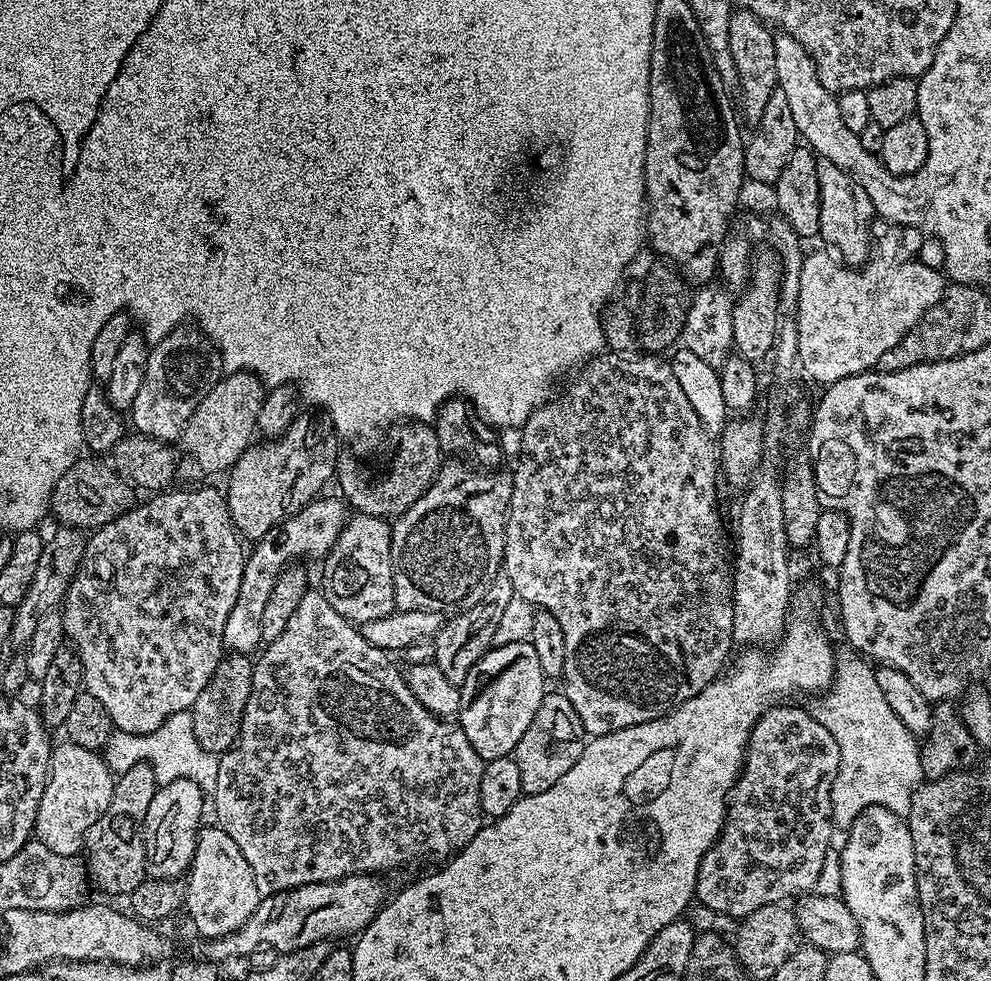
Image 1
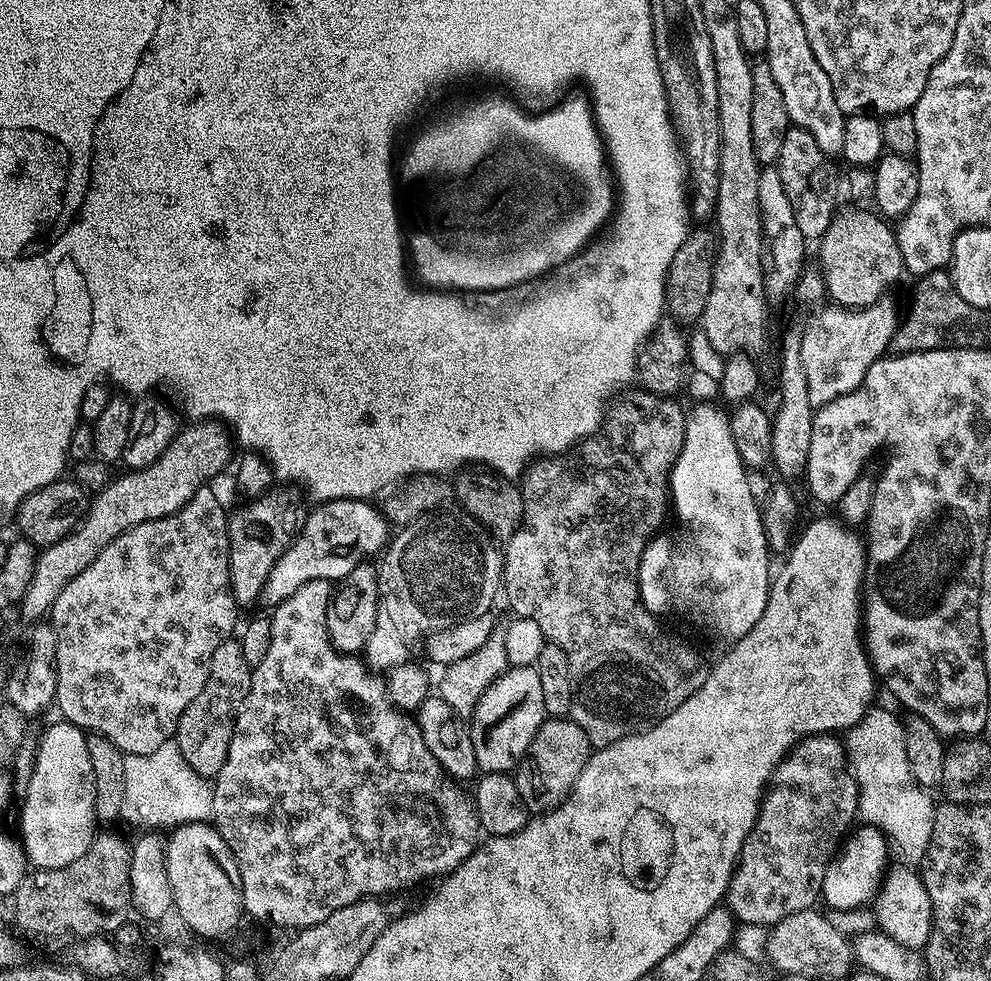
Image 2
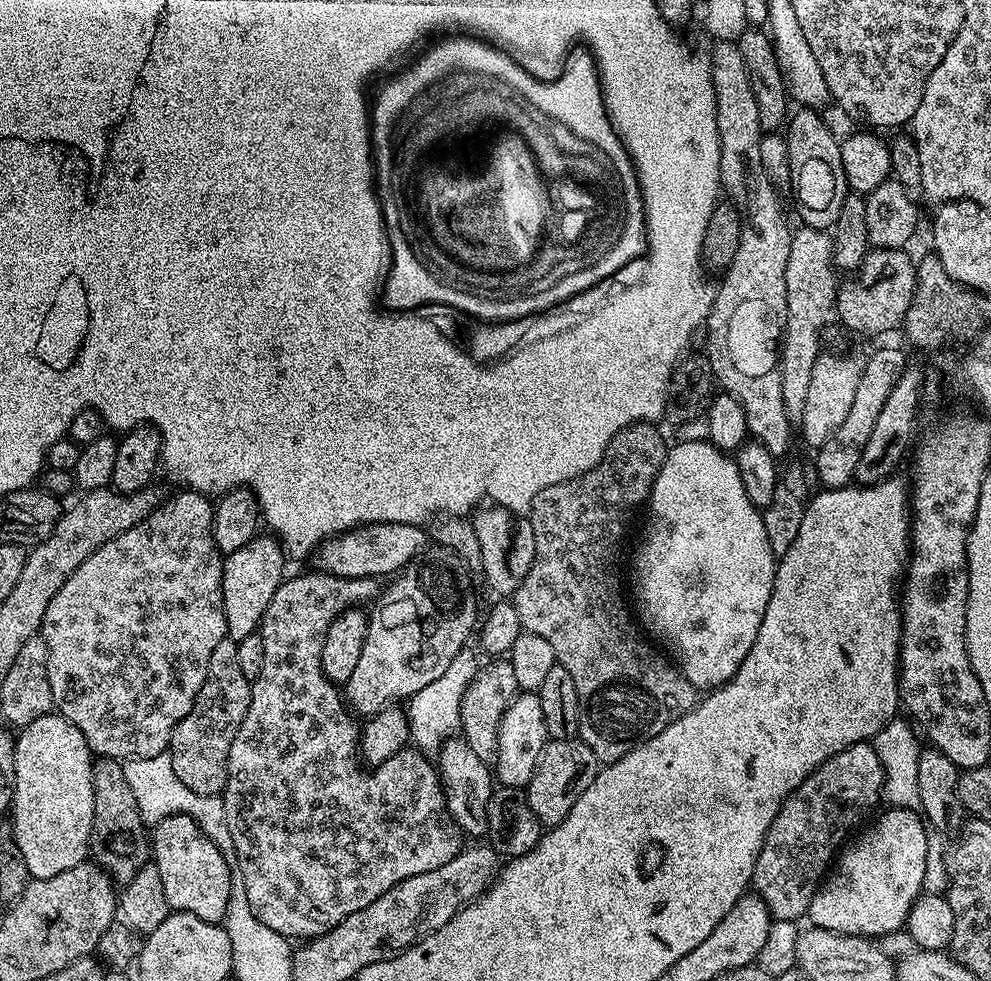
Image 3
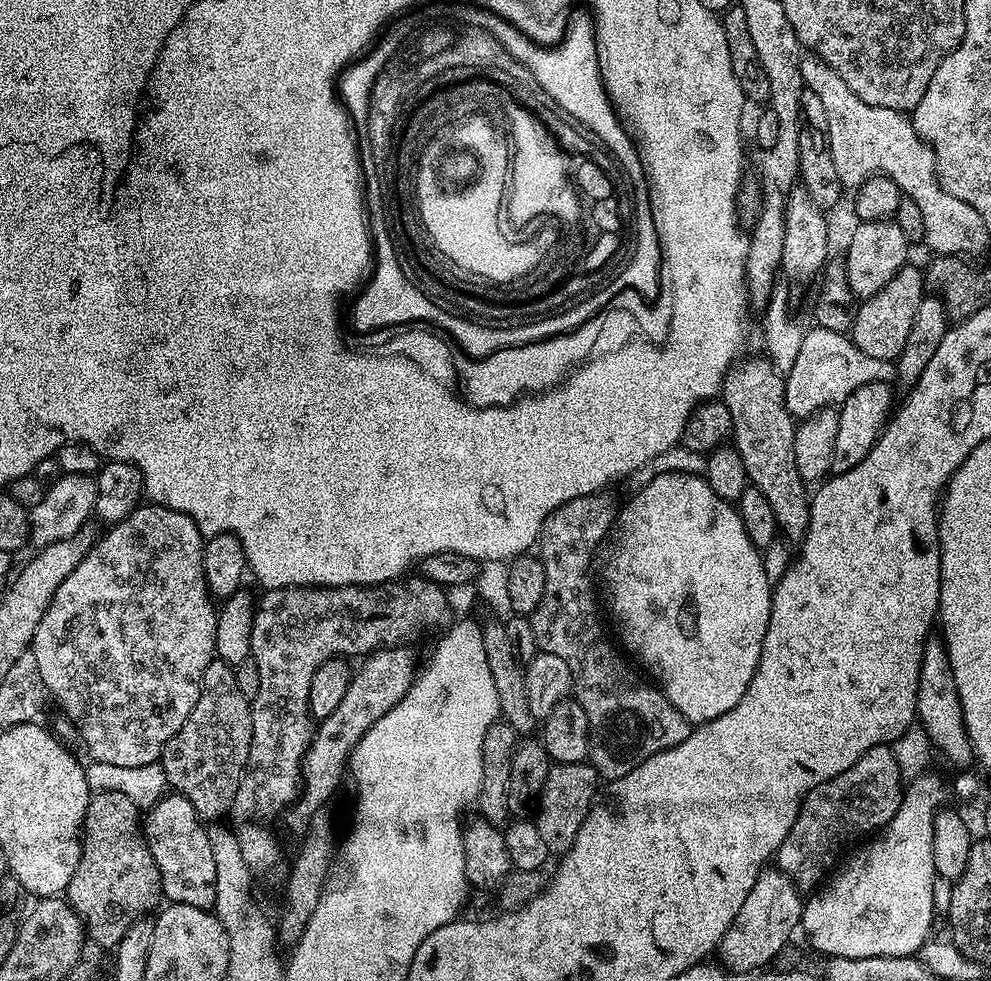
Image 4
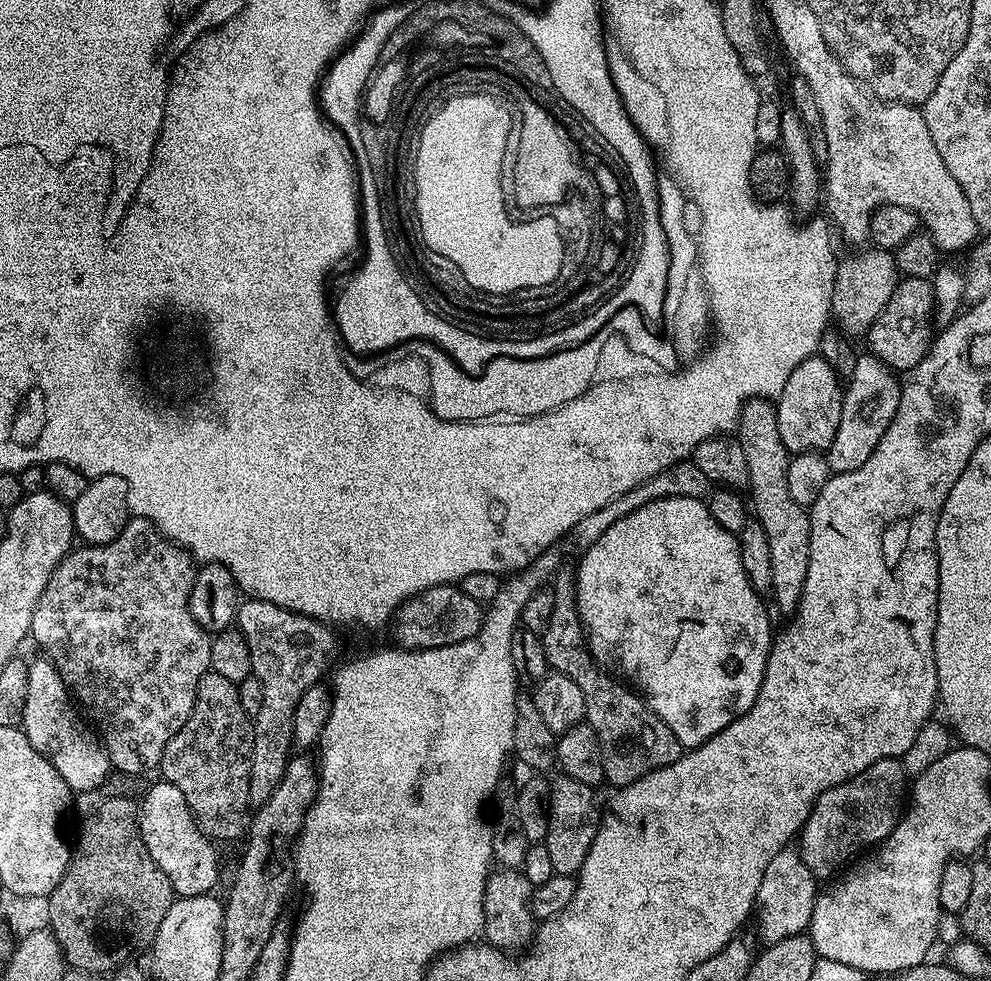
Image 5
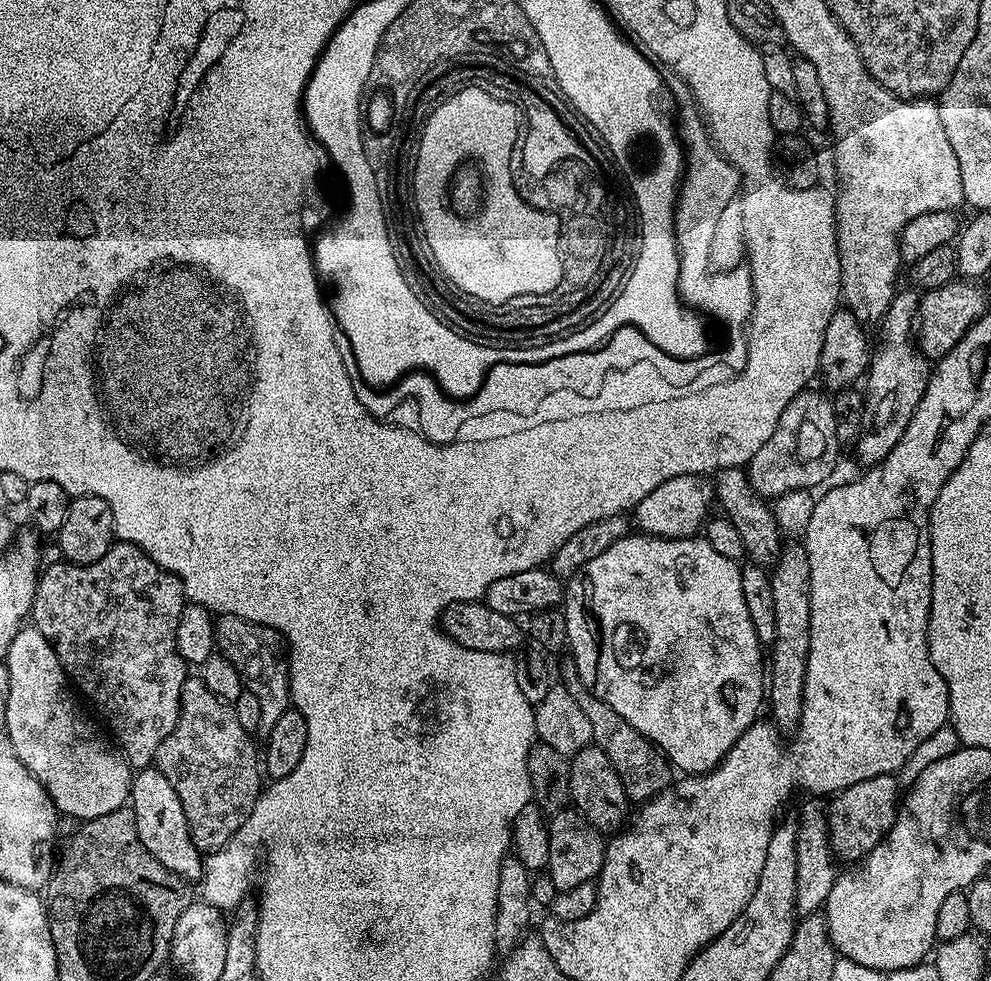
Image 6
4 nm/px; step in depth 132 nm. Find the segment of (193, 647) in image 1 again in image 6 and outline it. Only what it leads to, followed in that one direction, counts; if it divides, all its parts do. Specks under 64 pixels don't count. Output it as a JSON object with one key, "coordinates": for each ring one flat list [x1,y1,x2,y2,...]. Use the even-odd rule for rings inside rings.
{"coordinates":[[123,542,113,543,108,552,102,554,102,558,98,558,98,562,90,562,89,564,49,563,41,571,36,581,36,593,30,613,31,623,44,635,46,642,50,642,50,646,58,654,60,664,64,668,64,675,77,689,80,687,84,691,85,698,104,715,109,730,116,735,117,741,115,740,115,743,118,745,119,751,129,765,136,770,147,768,155,761,158,746,162,746,162,742,168,737,170,730,174,730,174,726,180,717,182,686,188,681,190,675,189,665,184,663,182,654,176,645,178,618,182,614,185,603,184,588,173,572,159,568,138,546]]}

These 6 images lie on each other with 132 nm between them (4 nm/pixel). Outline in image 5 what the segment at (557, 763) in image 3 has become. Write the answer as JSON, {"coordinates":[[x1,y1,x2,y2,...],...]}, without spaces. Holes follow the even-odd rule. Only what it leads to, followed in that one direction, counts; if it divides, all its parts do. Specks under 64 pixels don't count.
{"coordinates":[[561,775,560,780,552,780,548,793,548,829,542,842,550,854,550,866,558,876,576,876,586,854,596,837,598,811,593,785,583,784,574,778]]}

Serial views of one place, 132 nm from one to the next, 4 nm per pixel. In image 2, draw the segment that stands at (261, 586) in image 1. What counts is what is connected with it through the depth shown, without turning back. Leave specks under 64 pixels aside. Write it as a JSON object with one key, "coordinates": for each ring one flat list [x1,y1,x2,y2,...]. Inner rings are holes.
{"coordinates":[[325,500,317,503,316,509,305,518,300,533,297,536,295,533,288,549,274,562,266,578,266,584,260,591,259,603,261,605,264,603,265,609,274,609,286,598,290,598,290,594,294,594,298,586,306,586,306,582,311,580,339,582,350,574,350,570,354,570,361,562,372,558,368,556,374,555,376,551,377,555,389,543,390,525,384,519,381,509,377,505,375,508,374,505,375,503,367,500]]}

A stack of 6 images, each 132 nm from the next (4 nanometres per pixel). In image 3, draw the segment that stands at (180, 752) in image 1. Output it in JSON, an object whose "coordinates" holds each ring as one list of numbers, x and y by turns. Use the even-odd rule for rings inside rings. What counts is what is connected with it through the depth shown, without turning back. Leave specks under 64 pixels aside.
{"coordinates":[[171,755,151,756,141,760,123,761,126,782,130,782,130,790,134,790,134,798,138,802,140,817,145,825,155,826,162,822,162,818,171,816,189,816,204,831,206,838,218,846,222,858,226,862,235,865,236,851,234,850,234,838,231,837,230,826,226,822,226,806,223,795,203,796,194,794,194,790,186,790,184,783,174,774]]}

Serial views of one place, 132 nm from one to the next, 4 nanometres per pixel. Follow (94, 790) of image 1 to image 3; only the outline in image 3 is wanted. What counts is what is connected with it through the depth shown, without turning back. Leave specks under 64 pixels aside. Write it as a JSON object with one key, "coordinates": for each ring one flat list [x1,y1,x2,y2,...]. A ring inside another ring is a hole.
{"coordinates":[[49,714,19,729,14,754,16,785,12,795,10,819,18,848,26,858,31,879,54,878,54,874,62,874,62,870,70,870,85,863,92,843,94,822,93,759,94,753,88,747,82,730,78,730,78,726,74,726,64,716]]}

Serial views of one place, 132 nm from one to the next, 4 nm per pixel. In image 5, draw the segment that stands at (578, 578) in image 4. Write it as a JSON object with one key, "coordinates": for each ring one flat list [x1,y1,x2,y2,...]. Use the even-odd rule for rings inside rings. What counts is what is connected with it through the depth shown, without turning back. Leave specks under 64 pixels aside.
{"coordinates":[[561,571,555,577,552,613,548,628,542,634,548,667,553,672,566,674,578,682,584,699,584,720,598,734,598,746,602,754,604,779,610,785,633,784,638,778,678,762,685,748,674,738,670,726,657,718,647,703,627,683,619,684,607,676,605,669,595,663,584,638,584,628,576,609,576,586,571,571]]}

